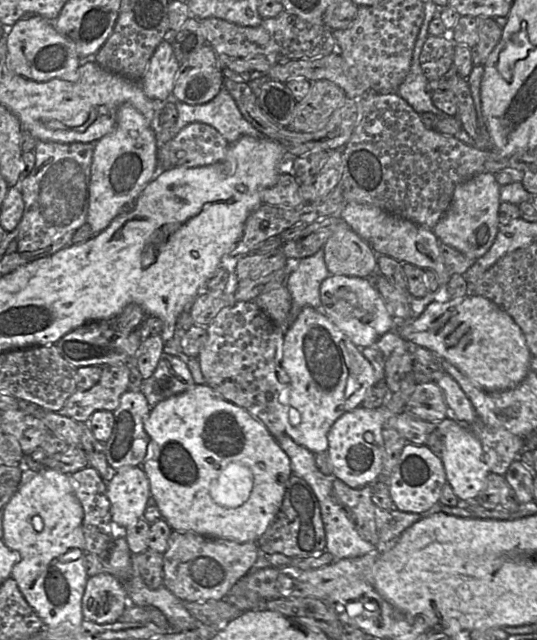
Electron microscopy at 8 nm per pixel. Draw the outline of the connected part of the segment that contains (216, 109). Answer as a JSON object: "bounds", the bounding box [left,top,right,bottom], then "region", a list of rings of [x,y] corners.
{"bounds":[156,86,264,170],"region":[[[222,86],[218,94],[212,100],[204,104],[190,105],[178,100],[174,100],[172,97],[171,100],[174,101],[178,111],[177,121],[172,127],[166,129],[160,129],[158,132],[156,132],[158,165],[164,168],[165,170],[172,168],[171,162],[168,159],[167,143],[171,139],[173,139],[182,128],[184,128],[186,125],[190,123],[199,122],[213,127],[221,134],[221,136],[229,144],[235,143],[242,136],[251,136],[254,138],[264,137],[260,131],[258,131],[255,127],[253,127],[243,117],[234,99],[232,98],[232,96],[229,94],[229,92],[224,86]]]}

